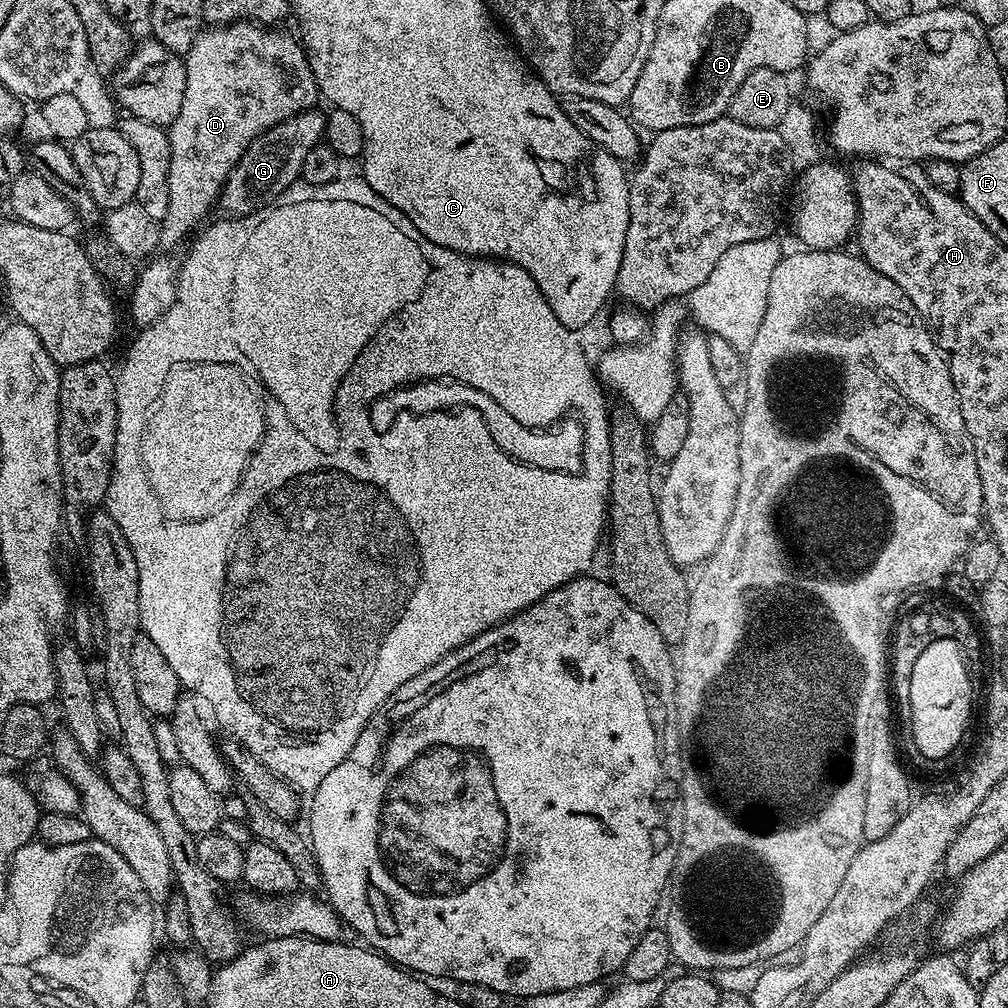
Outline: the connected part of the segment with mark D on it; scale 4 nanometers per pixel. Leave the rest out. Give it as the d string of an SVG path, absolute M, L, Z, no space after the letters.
M237 22L208 26L196 37L183 57L186 70L186 90L182 94L182 110L167 129L170 142L170 206L160 224L160 238L165 245L176 244L213 207L217 207L220 191L224 188L230 170L242 158L248 144L266 130L278 126L294 114L309 111L318 100L316 75L308 65L303 44L292 40L275 27L255 22Z

